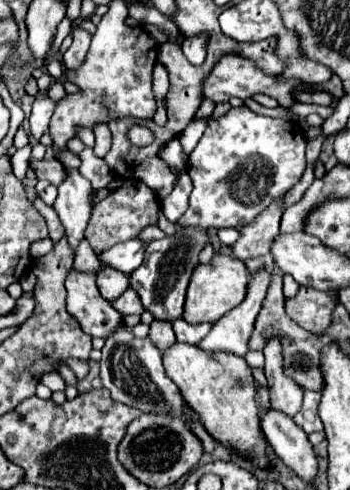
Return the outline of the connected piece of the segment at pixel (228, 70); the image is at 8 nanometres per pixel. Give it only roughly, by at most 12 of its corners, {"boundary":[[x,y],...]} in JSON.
{"boundary":[[223,55],[203,95],[219,101],[265,93],[281,107],[299,103],[291,89],[249,59]]}

